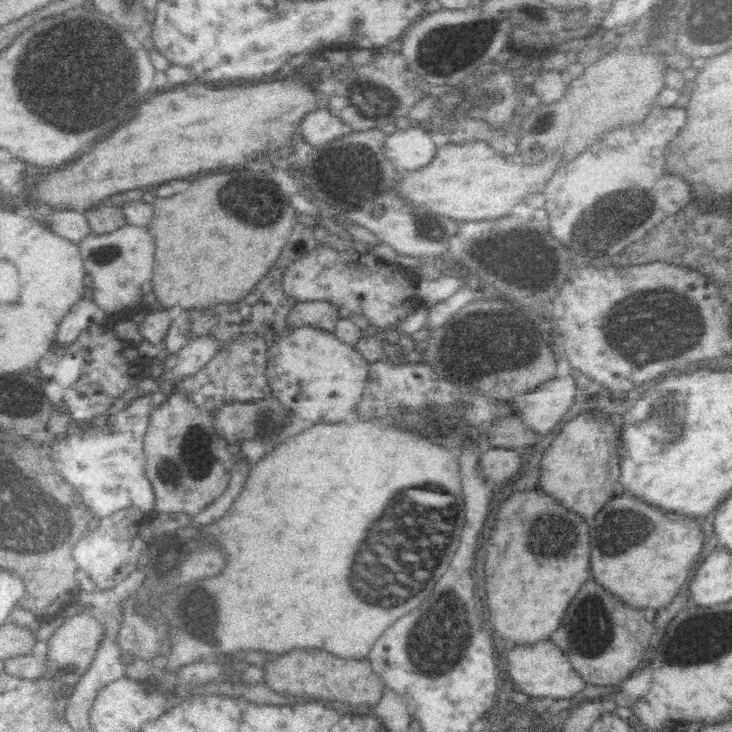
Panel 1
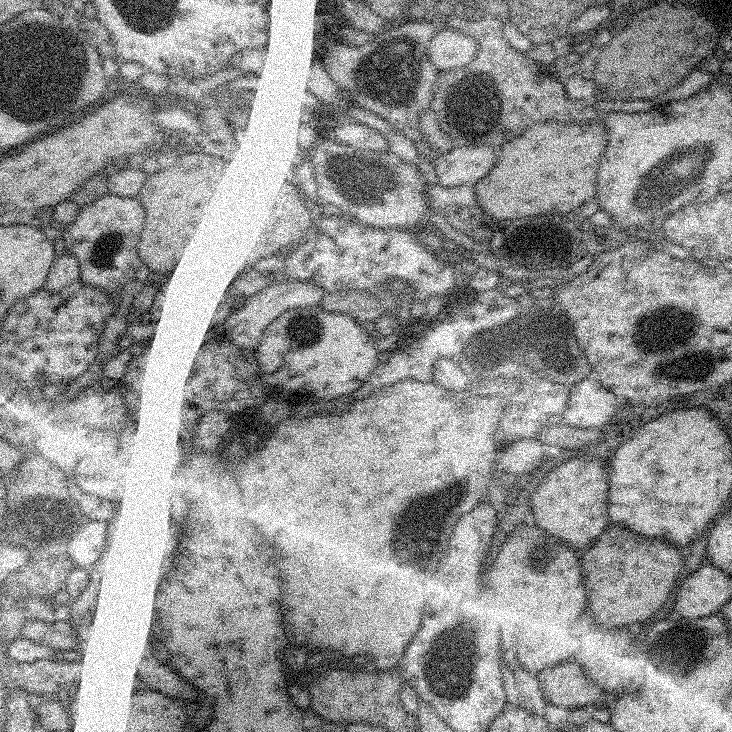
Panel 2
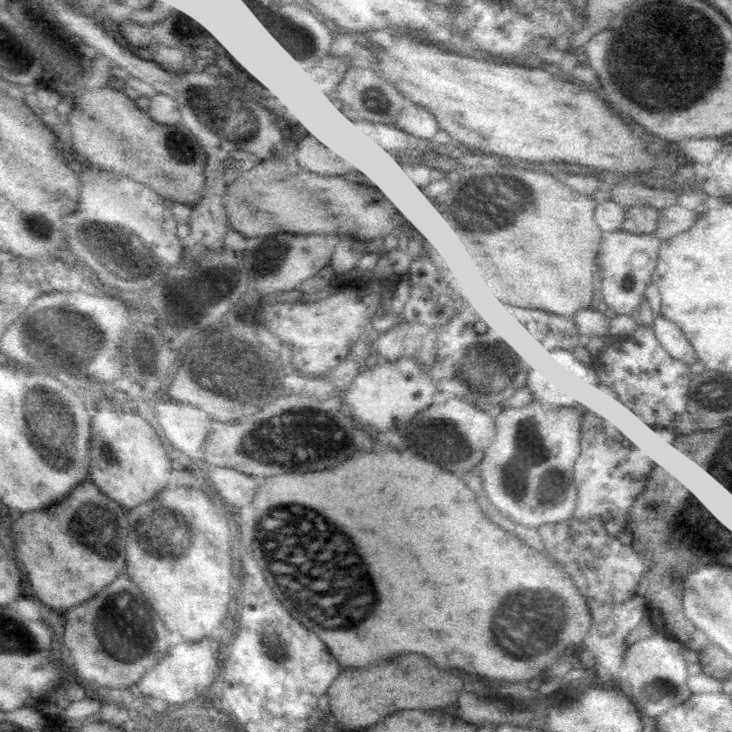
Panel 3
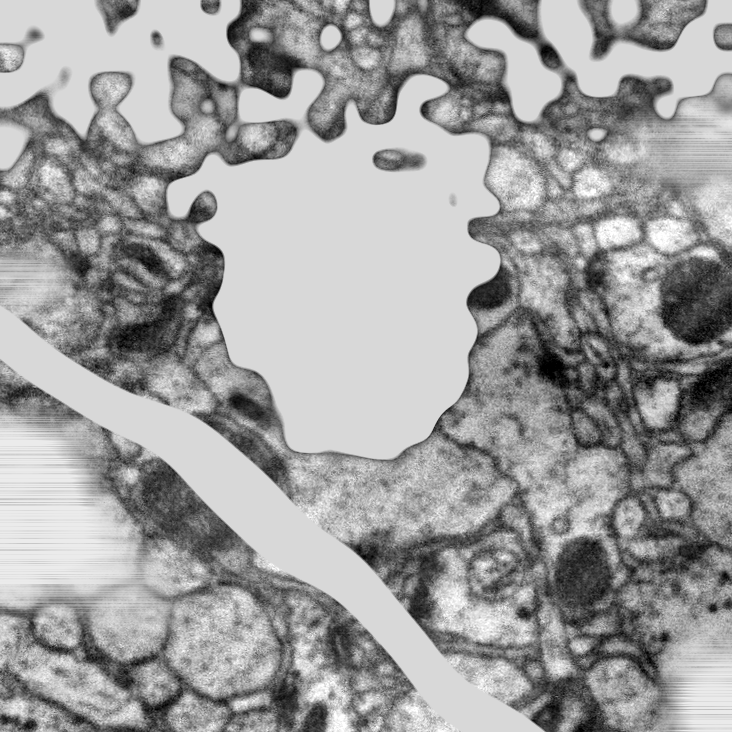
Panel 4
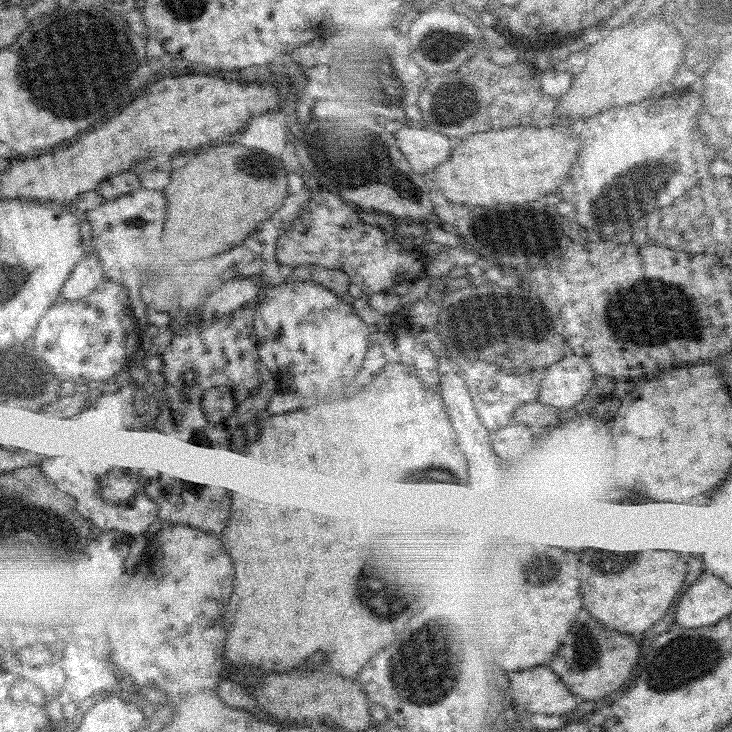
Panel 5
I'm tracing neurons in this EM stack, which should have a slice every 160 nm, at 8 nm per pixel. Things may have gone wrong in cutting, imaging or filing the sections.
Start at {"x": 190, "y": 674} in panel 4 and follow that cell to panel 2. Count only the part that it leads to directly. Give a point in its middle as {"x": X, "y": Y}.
{"x": 536, "y": 592}

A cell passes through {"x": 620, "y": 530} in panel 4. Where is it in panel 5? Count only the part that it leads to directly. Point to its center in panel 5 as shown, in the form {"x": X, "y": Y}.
{"x": 104, "y": 561}

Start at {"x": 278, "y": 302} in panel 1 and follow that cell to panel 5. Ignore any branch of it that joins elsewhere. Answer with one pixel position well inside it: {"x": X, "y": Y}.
{"x": 256, "y": 259}

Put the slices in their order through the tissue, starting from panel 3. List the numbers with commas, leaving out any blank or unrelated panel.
3, 1, 5, 2, 4

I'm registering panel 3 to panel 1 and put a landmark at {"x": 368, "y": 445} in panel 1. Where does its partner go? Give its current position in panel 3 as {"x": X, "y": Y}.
{"x": 347, "y": 463}

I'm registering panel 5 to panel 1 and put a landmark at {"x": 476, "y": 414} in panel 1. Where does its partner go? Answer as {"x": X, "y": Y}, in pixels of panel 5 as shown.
{"x": 479, "y": 394}

